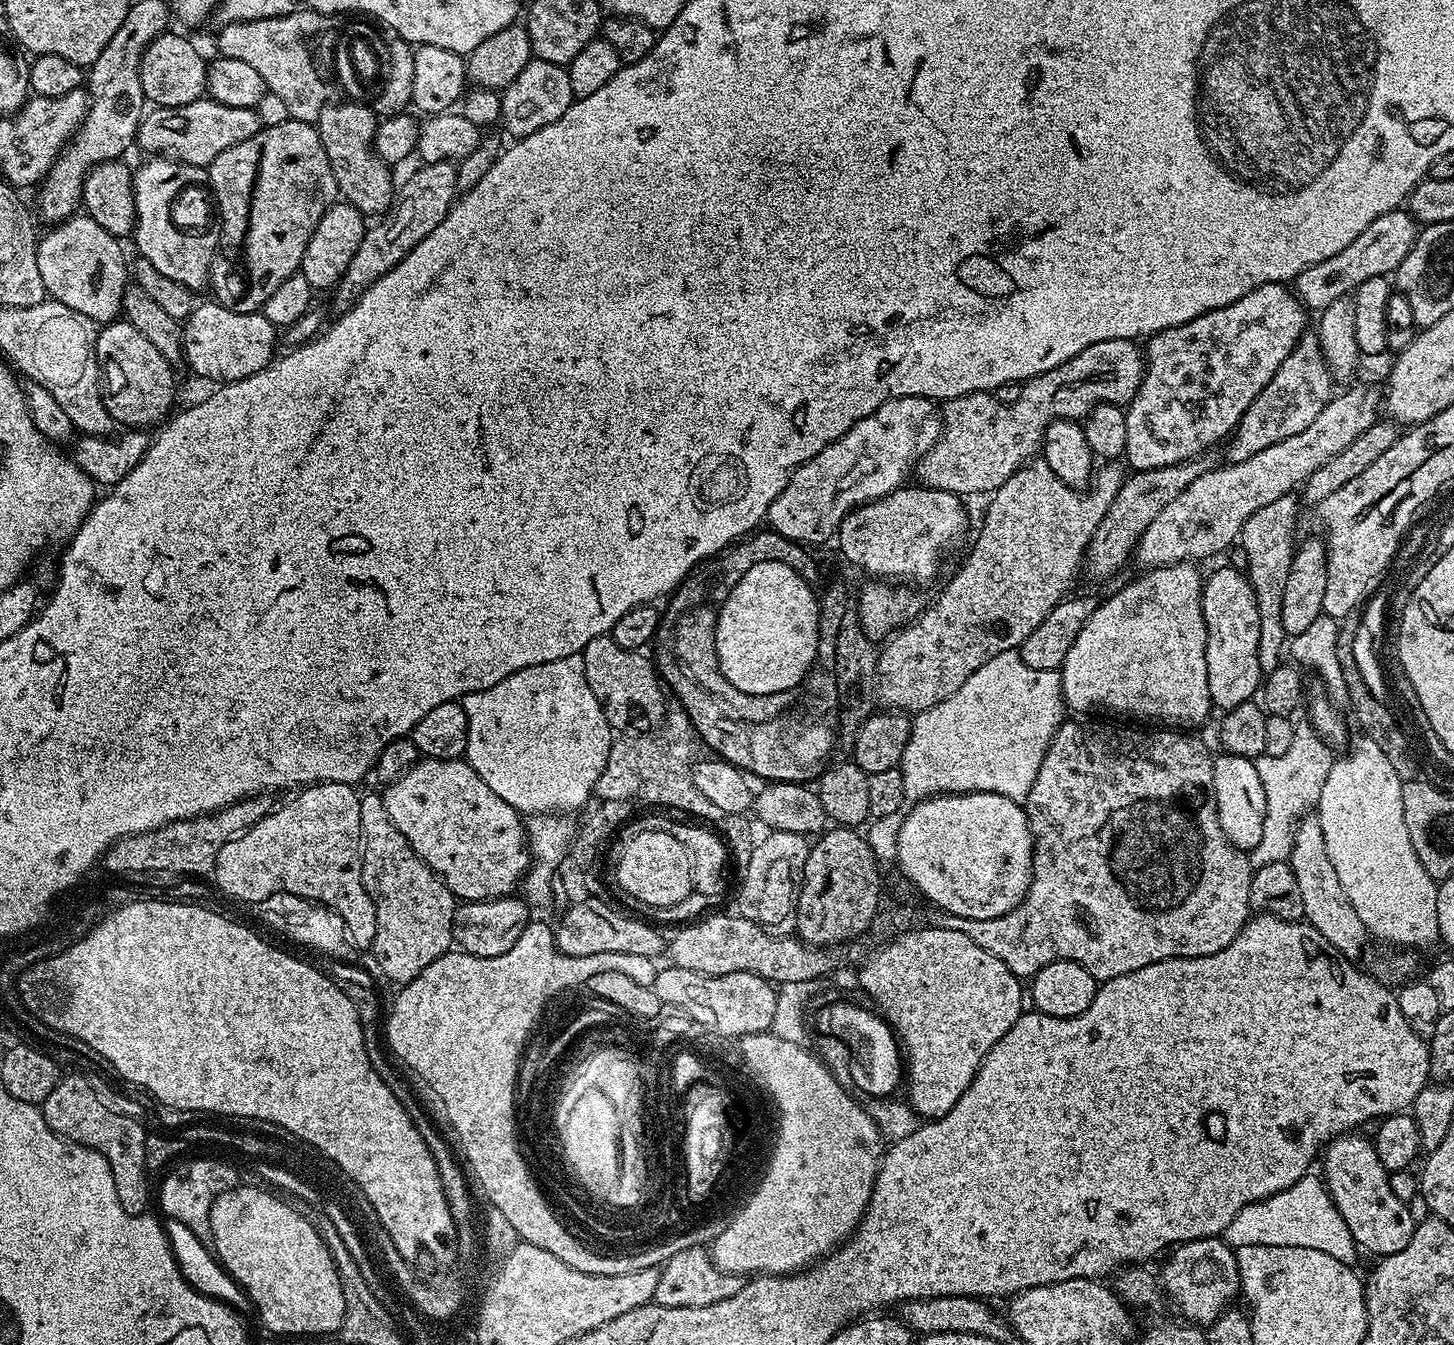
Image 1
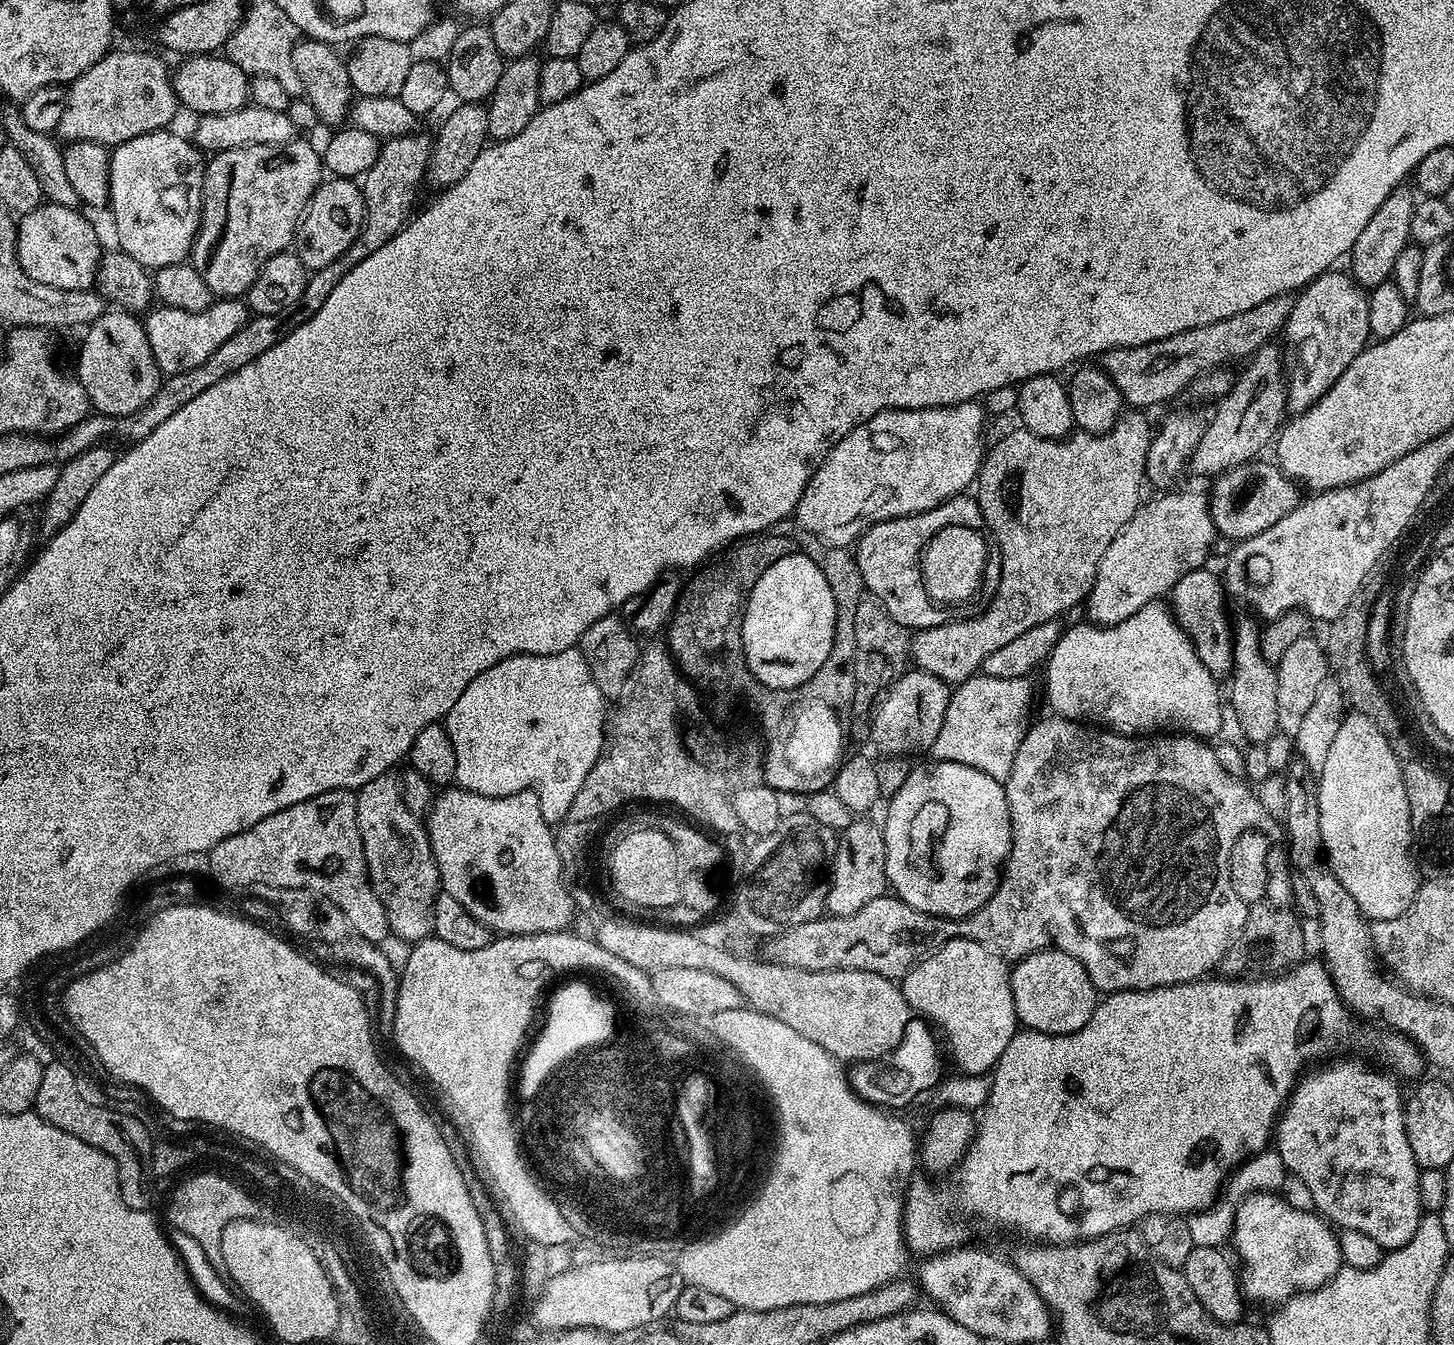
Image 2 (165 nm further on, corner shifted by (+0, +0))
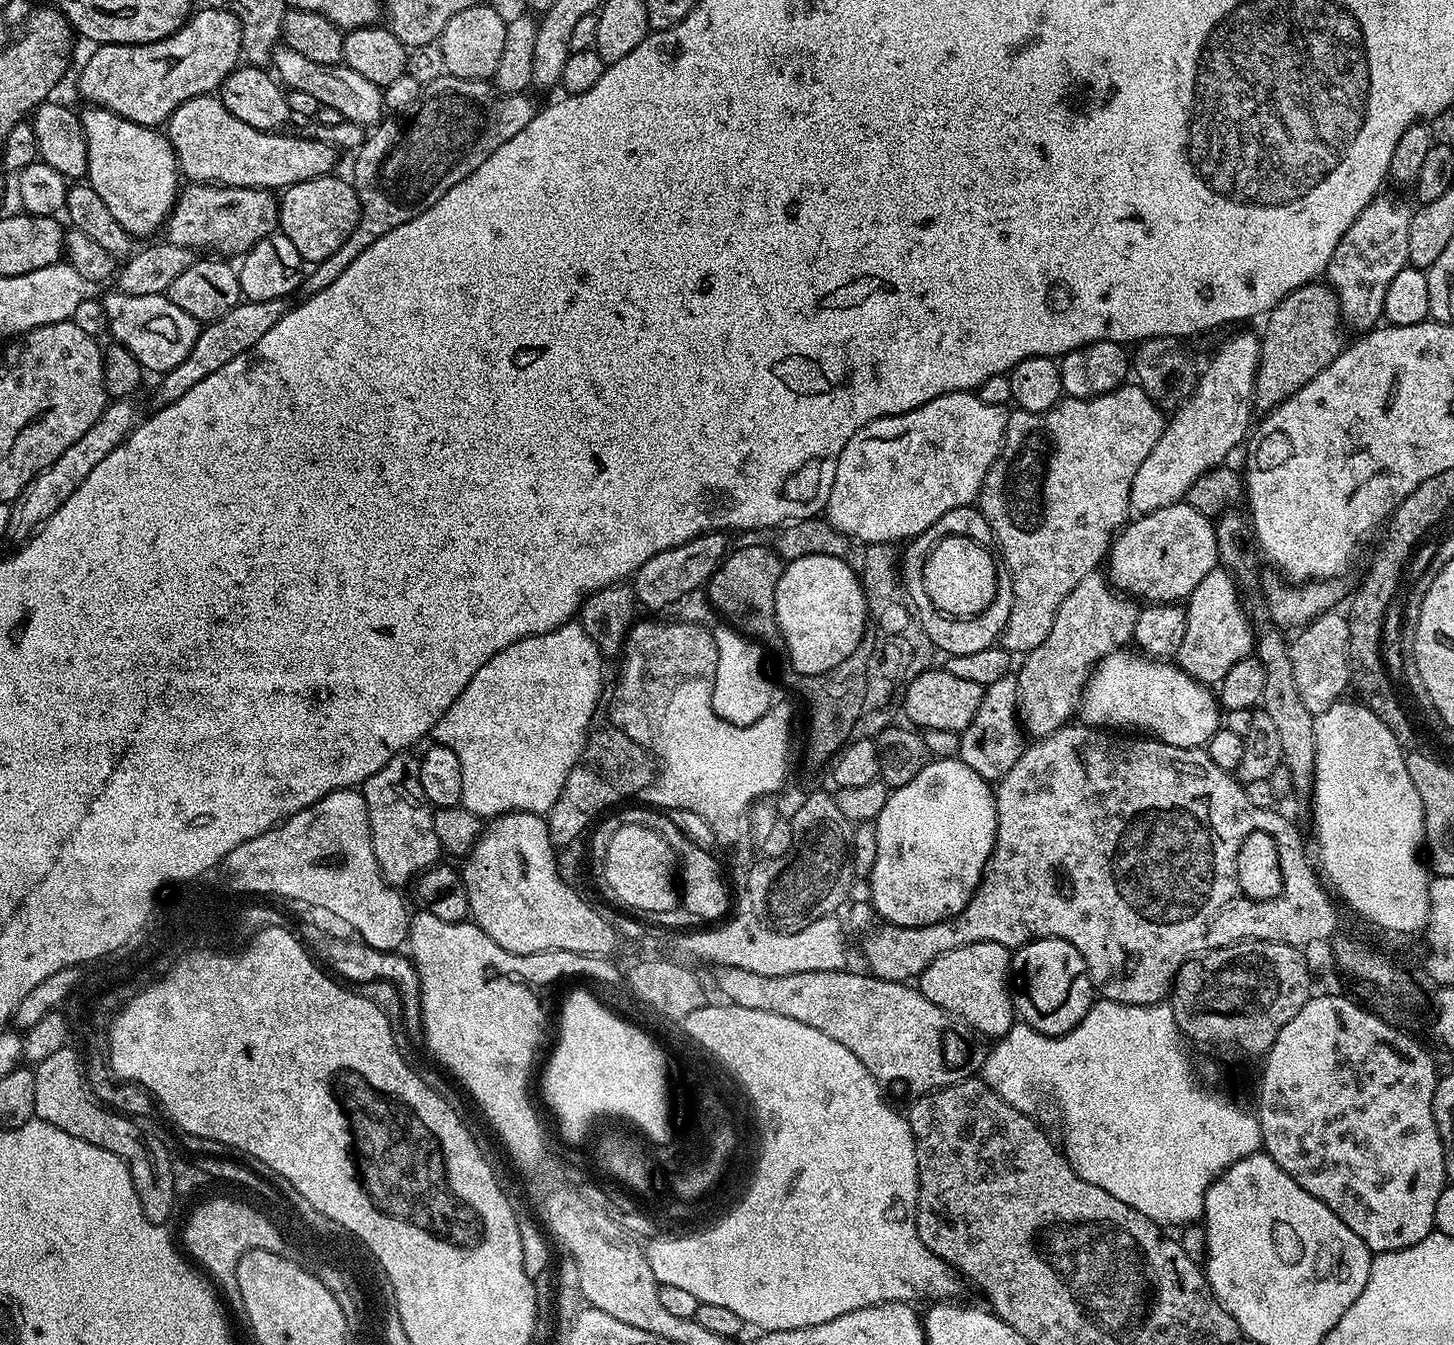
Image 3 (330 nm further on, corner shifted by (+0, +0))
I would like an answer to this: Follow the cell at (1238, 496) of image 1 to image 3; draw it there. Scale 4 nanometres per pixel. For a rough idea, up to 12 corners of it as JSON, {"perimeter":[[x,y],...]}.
{"perimeter":[[1091,572],[1015,673],[1029,737],[1077,715],[1104,656],[1131,641],[1137,601]]}

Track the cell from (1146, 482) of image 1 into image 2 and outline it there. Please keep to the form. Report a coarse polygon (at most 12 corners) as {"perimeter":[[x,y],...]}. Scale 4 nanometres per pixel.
{"perimeter":[[1269,342],[1219,397],[1188,460],[1215,478],[1255,461],[1286,420]]}

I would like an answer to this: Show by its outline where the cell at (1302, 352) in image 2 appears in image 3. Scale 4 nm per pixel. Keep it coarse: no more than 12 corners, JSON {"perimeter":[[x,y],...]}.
{"perimeter":[[1377,194],[1328,263],[1340,319],[1379,325],[1413,209]]}

